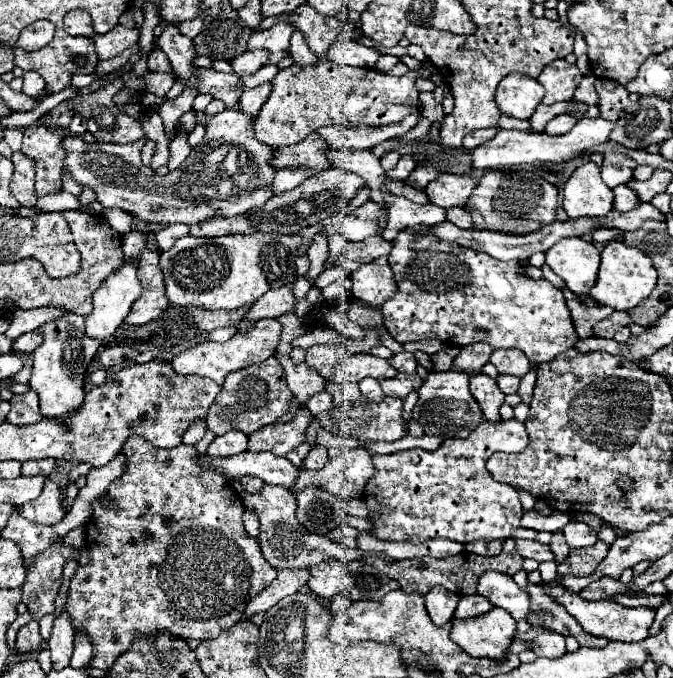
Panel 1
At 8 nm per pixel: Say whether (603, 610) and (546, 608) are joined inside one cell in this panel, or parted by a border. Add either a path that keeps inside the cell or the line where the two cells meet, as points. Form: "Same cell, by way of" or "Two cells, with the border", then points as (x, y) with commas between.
Two cells, with the border (539, 585), (555, 602), (558, 602), (564, 606), (564, 609), (567, 609), (567, 612), (575, 618), (585, 632), (608, 641)

